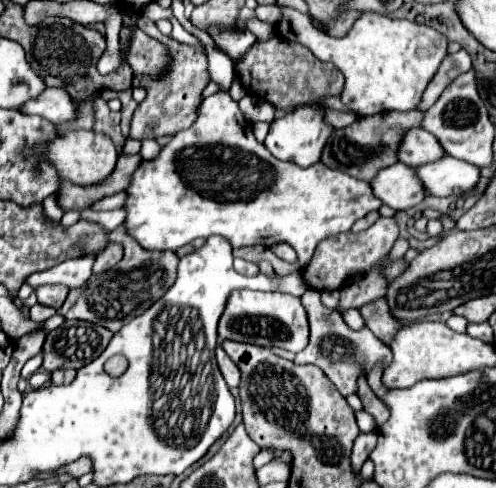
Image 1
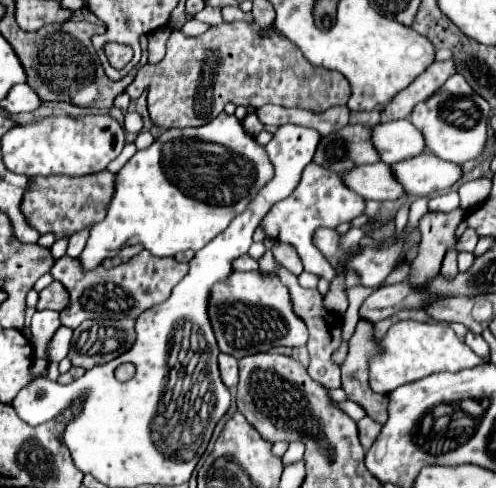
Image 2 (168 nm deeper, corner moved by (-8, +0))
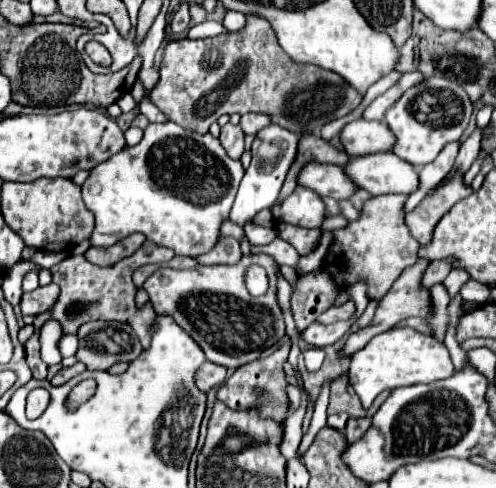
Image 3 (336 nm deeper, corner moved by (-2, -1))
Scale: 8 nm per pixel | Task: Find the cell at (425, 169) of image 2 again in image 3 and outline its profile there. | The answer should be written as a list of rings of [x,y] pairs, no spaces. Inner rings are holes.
[[[392,152],[350,156],[350,162],[344,164],[344,172],[354,186],[372,196],[412,194],[418,188],[418,170]]]

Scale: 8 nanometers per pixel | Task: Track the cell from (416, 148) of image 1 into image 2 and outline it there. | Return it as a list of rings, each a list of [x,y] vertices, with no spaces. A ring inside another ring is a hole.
[[[408,119],[378,123],[372,131],[372,143],[382,161],[390,165],[424,153],[424,135]]]

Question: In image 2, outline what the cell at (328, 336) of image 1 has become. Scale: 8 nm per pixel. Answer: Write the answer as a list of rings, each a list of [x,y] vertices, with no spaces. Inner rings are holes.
[[[266,251],[264,257],[258,261],[260,263],[260,269],[262,271],[276,271],[280,281],[284,281],[284,285],[288,287],[290,291],[290,297],[292,297],[292,303],[294,303],[294,309],[296,313],[304,319],[304,323],[308,325],[308,331],[310,331],[310,339],[308,339],[308,353],[310,353],[310,365],[308,365],[308,373],[312,379],[320,381],[322,385],[326,385],[328,389],[340,389],[340,367],[332,361],[332,355],[338,351],[338,347],[342,345],[342,325],[340,325],[340,317],[334,315],[332,311],[328,311],[324,307],[324,297],[318,293],[318,289],[304,289],[298,285],[298,277],[292,275],[286,267],[282,267],[272,251]]]

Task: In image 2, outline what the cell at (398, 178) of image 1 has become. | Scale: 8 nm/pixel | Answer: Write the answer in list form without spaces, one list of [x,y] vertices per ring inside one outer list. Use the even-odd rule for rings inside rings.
[[[388,163],[360,165],[342,175],[344,183],[364,199],[374,201],[396,201],[406,197],[400,189],[400,181],[392,179],[392,167]]]

